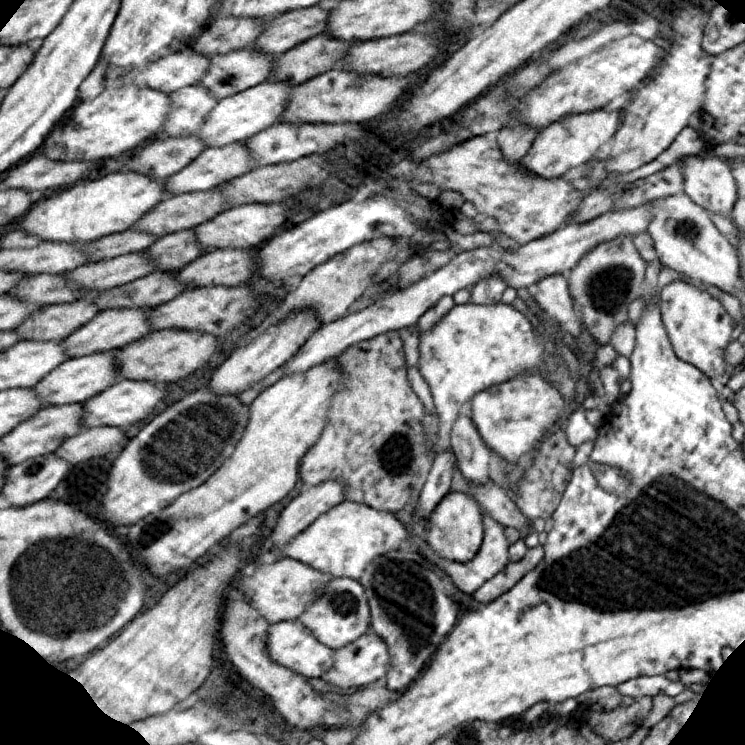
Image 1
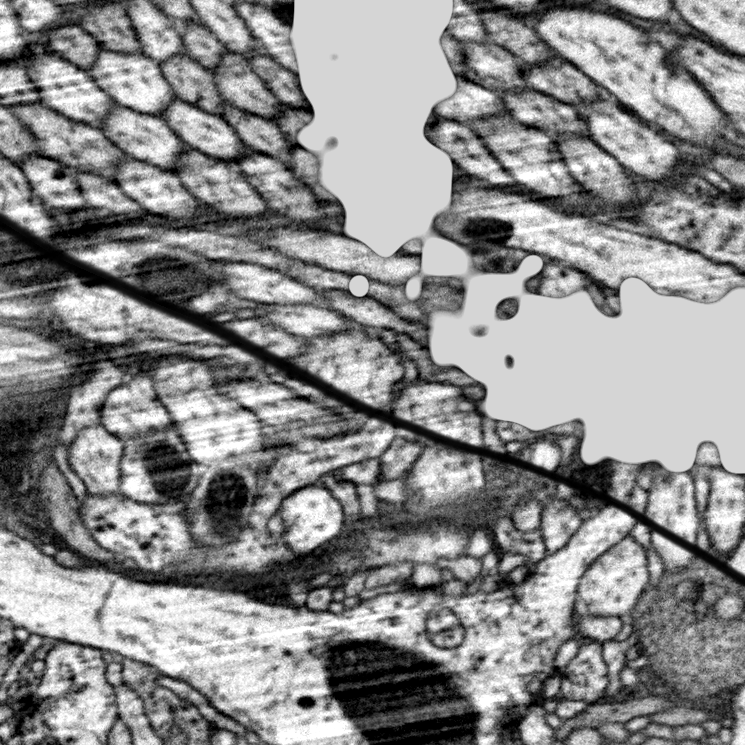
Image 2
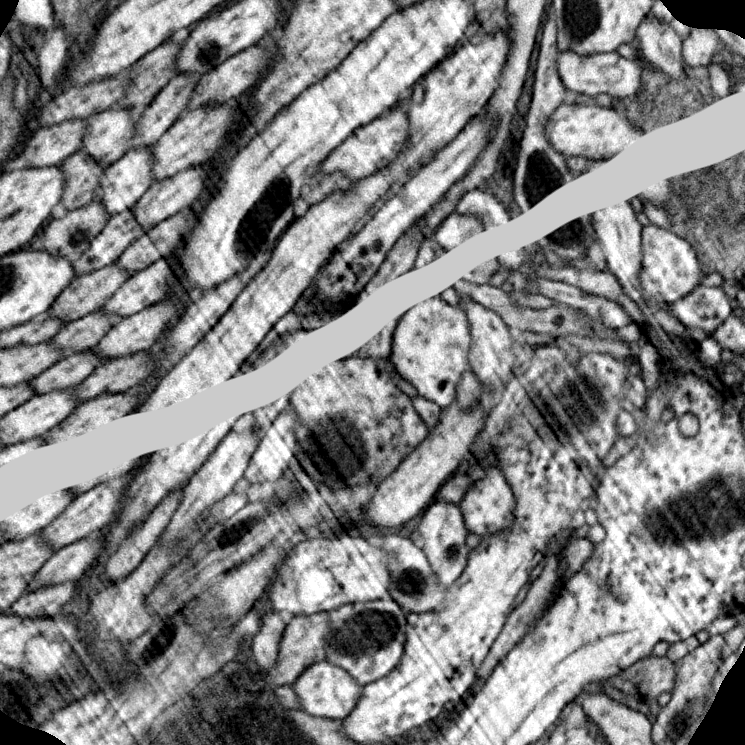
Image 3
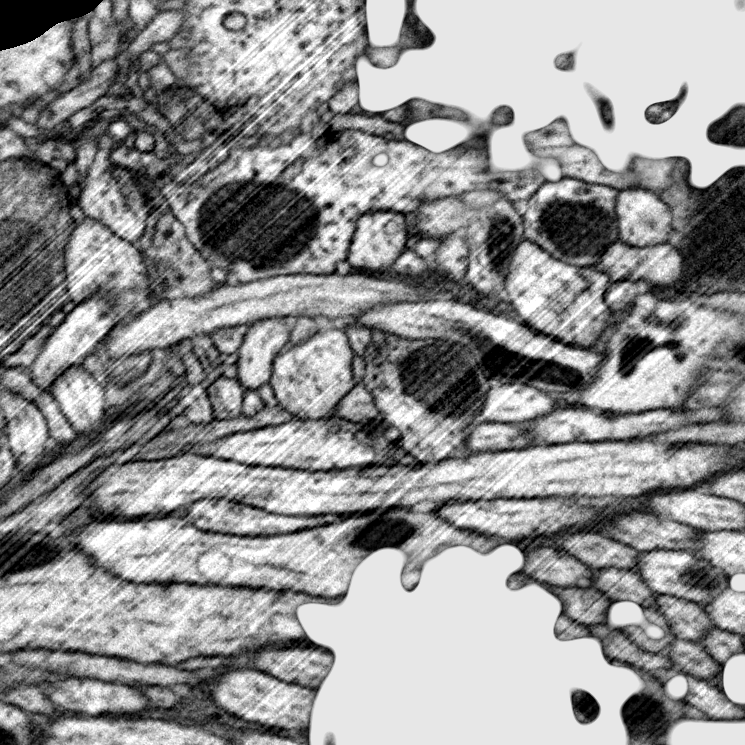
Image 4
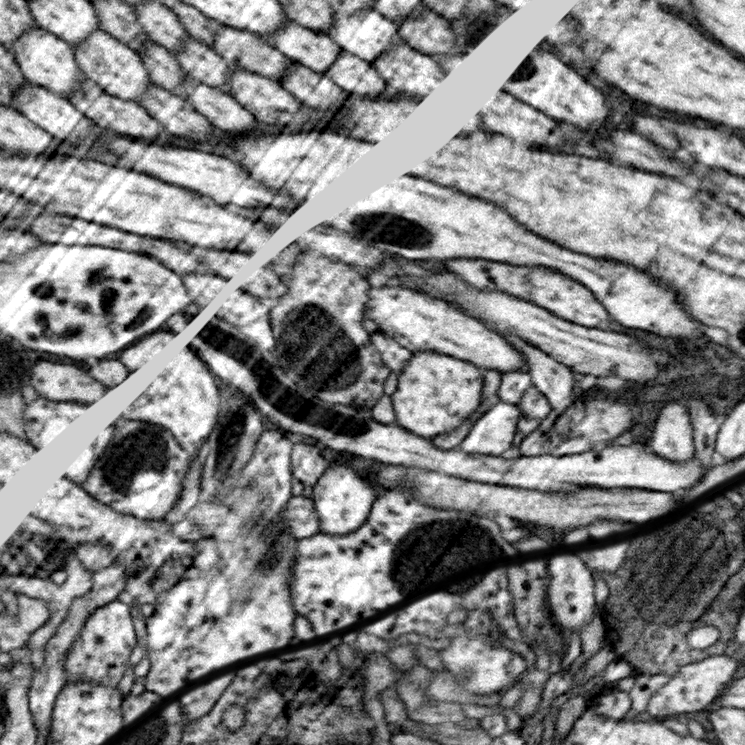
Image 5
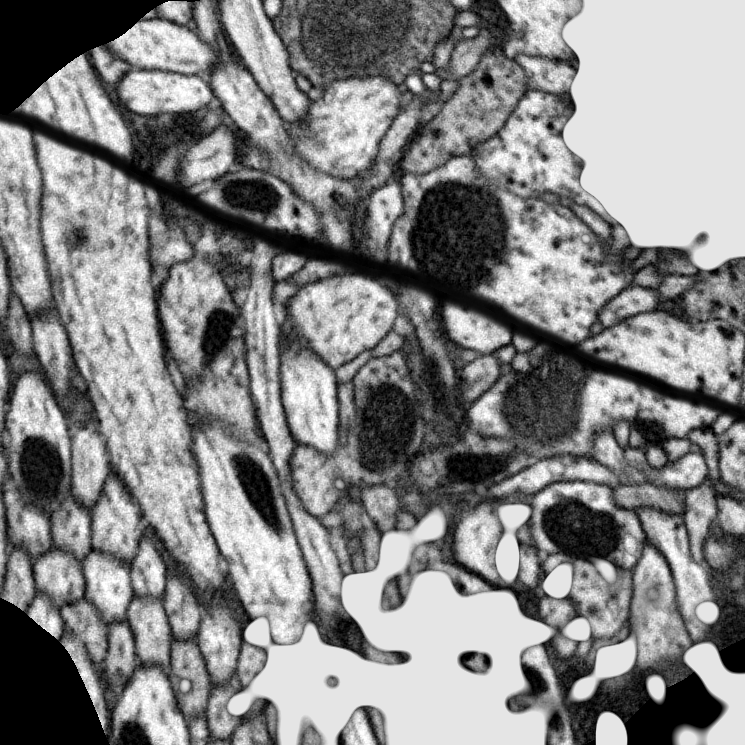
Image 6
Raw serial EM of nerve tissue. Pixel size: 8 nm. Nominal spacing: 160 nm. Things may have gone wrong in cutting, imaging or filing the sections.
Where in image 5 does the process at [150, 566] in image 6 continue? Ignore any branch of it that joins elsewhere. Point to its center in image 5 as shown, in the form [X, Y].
[350, 72]

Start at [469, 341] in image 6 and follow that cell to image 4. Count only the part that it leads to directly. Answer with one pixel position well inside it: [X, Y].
[378, 237]

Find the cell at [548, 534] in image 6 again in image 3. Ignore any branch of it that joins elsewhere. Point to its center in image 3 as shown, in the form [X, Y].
[368, 639]

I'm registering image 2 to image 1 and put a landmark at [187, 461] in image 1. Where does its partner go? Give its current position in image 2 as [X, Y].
[181, 298]

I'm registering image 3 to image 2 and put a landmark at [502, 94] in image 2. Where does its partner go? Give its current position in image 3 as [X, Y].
[167, 114]

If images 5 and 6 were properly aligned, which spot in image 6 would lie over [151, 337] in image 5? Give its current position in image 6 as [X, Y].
[474, 565]

